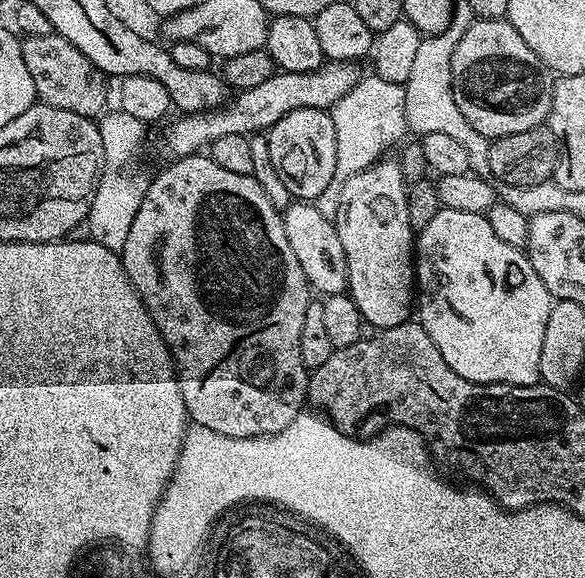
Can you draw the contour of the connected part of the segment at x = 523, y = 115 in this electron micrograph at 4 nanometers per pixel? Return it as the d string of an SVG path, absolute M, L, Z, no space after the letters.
M474 19L451 58L455 106L479 134L496 138L544 125L551 110L554 77L535 50L504 20Z

